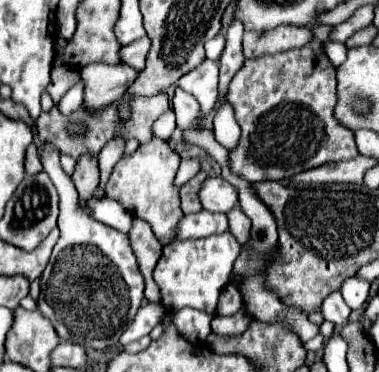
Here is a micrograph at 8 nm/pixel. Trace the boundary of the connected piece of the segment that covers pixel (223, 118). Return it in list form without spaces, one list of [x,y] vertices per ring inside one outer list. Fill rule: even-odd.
[[[224,102],[214,116],[214,136],[216,142],[222,144],[228,152],[232,152],[238,146],[240,140],[240,126],[234,118],[234,110],[230,106],[230,102]]]

